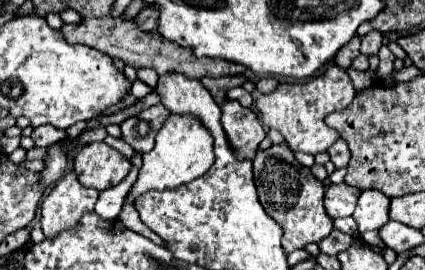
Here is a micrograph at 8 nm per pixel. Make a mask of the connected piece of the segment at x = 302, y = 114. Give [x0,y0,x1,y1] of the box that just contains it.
[255,65,355,155]

